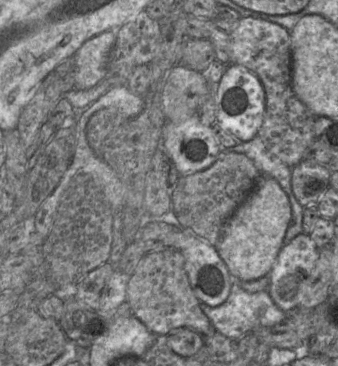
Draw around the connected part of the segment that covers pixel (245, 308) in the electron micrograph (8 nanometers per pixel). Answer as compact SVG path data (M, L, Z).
M233 282L230 294L223 304L211 307L201 303L201 309L215 330L236 341L247 333L254 332L263 327L277 325L285 321L287 317L287 313L274 303L268 290L249 293Z

